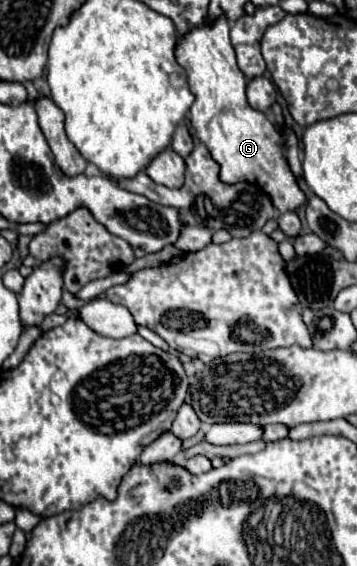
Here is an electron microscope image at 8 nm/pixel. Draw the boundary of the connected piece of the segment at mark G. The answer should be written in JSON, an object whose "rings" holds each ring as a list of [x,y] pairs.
{"rings":[[[221,16],[215,26],[207,24],[203,28],[195,28],[185,38],[179,38],[175,54],[177,62],[187,72],[189,90],[195,96],[189,110],[191,126],[195,136],[209,148],[211,158],[219,164],[219,178],[223,184],[239,184],[239,180],[259,184],[259,188],[271,196],[279,214],[297,212],[305,206],[307,196],[289,168],[279,130],[263,112],[253,110],[247,104],[247,80],[243,72],[239,72],[235,50],[231,48],[227,18]]]}

